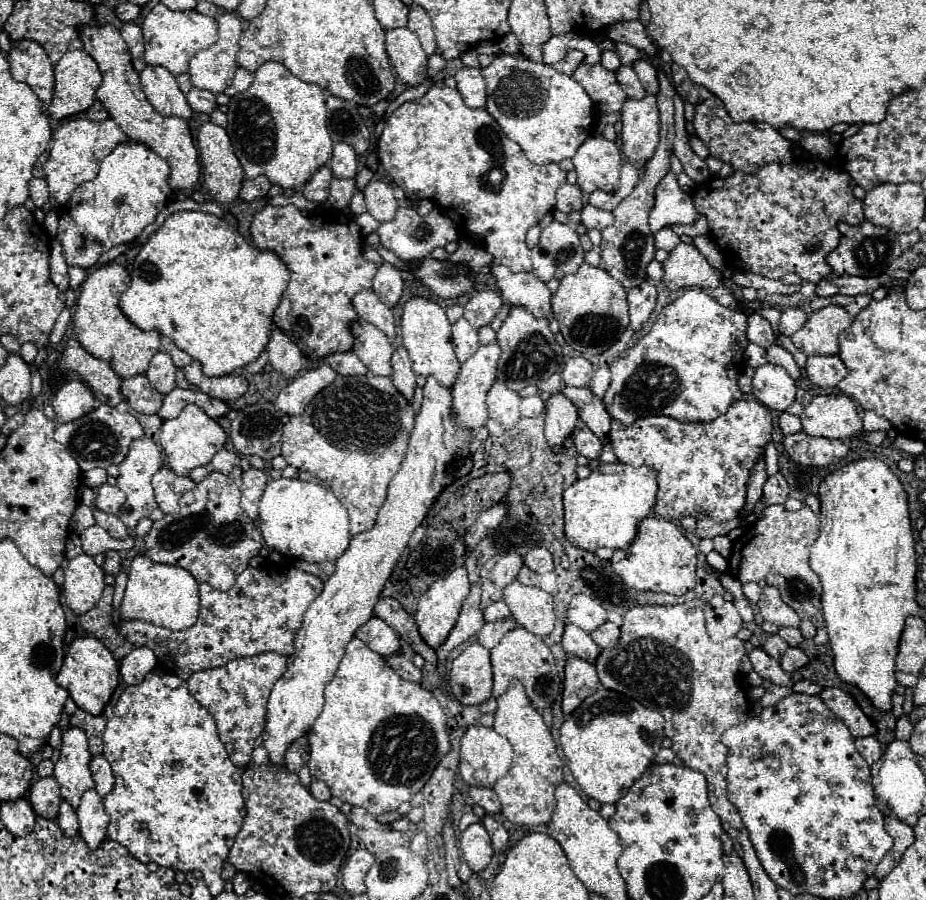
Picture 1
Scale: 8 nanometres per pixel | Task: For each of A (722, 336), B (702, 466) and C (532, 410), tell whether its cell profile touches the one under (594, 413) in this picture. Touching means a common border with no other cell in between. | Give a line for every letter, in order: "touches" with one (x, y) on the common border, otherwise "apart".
A: touches (606, 408)
B: touches (609, 430)
C: apart

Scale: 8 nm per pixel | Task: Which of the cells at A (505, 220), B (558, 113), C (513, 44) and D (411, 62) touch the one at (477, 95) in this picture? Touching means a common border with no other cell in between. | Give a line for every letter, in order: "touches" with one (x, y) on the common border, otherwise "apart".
A: touches (465, 102)
B: touches (485, 89)
C: apart
D: apart

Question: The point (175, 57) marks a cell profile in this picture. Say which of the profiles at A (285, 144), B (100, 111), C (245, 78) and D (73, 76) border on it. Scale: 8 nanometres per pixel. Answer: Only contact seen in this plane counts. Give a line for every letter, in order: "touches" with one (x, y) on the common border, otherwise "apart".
A: apart
B: apart
C: apart
D: apart

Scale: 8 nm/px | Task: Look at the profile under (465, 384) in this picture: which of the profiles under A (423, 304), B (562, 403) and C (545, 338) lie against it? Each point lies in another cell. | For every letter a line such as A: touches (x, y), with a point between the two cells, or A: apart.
A: touches (457, 374)
B: apart
C: touches (498, 358)

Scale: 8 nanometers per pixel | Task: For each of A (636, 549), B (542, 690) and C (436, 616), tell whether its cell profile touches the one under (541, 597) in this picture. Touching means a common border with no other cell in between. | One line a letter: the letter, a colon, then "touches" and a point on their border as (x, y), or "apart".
A: apart
B: touches (531, 631)
C: apart

